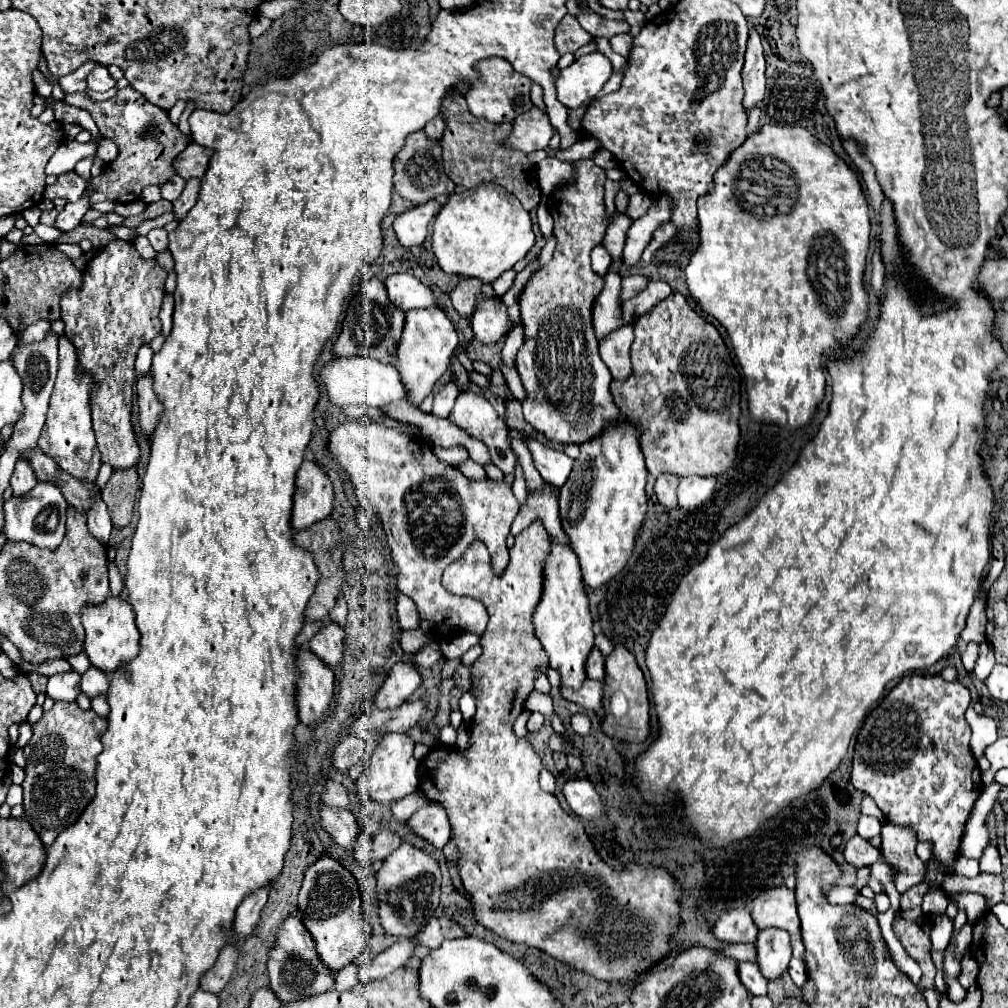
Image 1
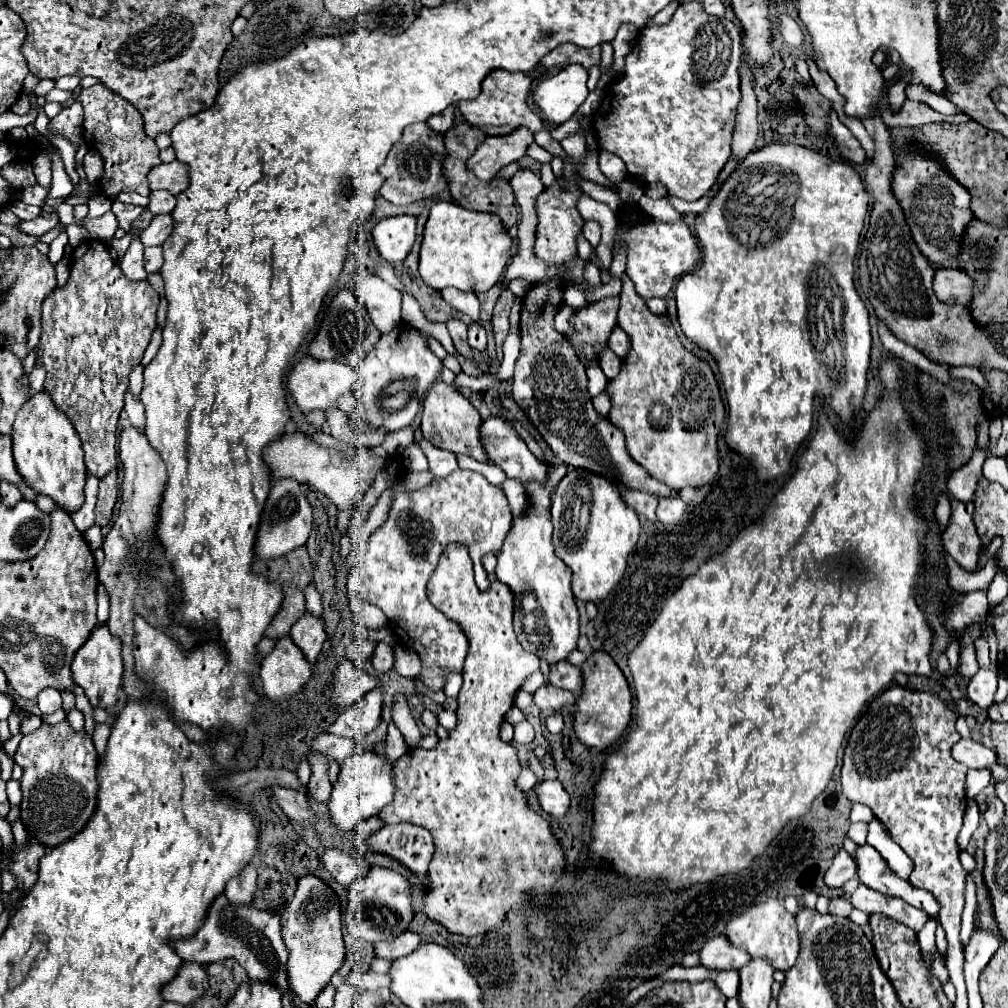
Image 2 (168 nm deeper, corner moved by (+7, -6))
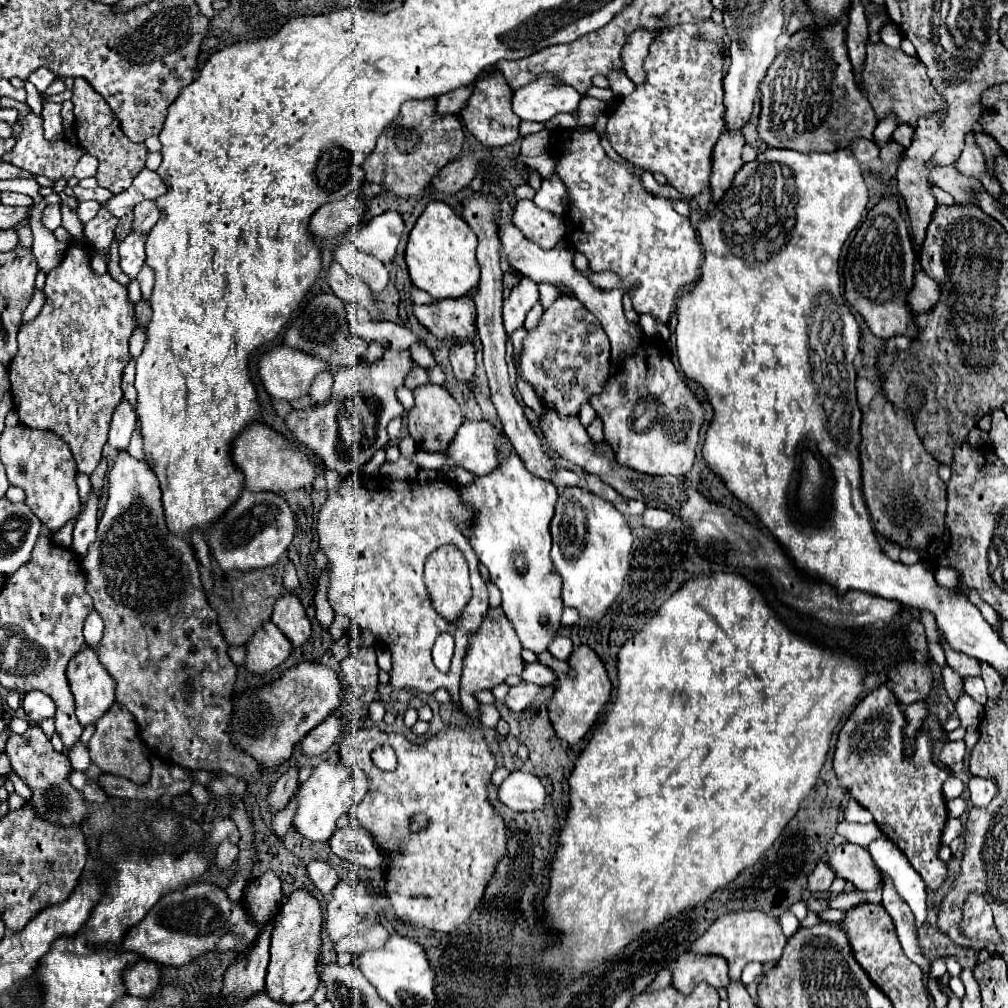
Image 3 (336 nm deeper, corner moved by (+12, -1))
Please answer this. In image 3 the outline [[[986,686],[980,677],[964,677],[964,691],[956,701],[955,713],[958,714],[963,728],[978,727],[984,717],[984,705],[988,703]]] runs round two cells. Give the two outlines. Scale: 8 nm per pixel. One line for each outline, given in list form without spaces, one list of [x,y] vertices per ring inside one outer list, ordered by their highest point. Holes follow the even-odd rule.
[[[964,677],[964,693],[980,705],[988,703],[986,686],[980,677]]]
[[[964,692],[954,701],[954,705],[955,713],[958,714],[960,725],[963,728],[978,727],[980,720],[984,717],[984,705],[978,704]]]

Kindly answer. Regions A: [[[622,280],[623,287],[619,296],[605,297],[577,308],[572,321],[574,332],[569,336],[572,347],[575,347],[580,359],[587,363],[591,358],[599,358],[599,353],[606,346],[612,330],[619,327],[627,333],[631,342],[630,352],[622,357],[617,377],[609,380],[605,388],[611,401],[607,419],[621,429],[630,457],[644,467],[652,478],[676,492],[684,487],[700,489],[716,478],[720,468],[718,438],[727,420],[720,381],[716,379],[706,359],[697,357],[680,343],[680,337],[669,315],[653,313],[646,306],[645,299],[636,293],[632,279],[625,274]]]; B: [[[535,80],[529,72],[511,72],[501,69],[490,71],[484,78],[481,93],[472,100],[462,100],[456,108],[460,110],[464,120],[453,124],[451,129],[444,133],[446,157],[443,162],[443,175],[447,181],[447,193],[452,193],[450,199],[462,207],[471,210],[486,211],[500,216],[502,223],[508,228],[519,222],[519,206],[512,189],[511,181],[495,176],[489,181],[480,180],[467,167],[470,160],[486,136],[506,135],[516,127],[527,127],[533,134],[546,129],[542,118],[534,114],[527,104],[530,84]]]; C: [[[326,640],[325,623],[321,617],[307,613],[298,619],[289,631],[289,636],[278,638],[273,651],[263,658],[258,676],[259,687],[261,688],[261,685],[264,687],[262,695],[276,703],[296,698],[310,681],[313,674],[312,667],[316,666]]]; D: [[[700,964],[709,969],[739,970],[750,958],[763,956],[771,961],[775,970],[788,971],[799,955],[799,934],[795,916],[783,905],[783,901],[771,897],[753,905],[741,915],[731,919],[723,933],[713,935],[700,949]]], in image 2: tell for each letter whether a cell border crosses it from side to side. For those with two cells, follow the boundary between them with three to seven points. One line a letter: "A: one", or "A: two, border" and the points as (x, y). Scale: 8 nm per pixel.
A: two, border (619, 296), (616, 317), (616, 324), (618, 326)
B: two, border (464, 120), (477, 126), (487, 135)
C: two, border (289, 635), (292, 642), (312, 666)
D: two, border (723, 931), (735, 946), (743, 948), (751, 957)

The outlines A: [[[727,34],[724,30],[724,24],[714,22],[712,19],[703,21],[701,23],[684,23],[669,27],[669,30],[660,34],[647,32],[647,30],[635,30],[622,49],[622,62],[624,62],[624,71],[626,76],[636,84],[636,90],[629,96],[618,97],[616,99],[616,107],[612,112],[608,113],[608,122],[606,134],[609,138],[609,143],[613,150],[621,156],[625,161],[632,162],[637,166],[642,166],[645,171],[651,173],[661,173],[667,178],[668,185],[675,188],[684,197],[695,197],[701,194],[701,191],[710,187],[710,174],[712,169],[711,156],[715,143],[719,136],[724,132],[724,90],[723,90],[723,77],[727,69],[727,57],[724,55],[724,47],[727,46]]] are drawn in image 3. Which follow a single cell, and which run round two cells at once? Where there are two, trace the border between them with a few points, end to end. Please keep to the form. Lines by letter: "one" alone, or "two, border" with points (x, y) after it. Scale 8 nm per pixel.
A: two, border (657, 34), (648, 45), (647, 53), (642, 63), (645, 80), (636, 85)

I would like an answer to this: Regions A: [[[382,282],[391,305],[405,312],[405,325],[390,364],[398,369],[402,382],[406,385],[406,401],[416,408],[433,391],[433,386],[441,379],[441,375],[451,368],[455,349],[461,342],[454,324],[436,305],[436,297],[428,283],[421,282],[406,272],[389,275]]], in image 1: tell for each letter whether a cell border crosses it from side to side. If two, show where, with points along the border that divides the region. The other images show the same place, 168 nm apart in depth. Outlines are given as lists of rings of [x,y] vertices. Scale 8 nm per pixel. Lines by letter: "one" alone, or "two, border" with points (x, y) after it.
A: two, border (435, 305), (411, 308), (405, 312)

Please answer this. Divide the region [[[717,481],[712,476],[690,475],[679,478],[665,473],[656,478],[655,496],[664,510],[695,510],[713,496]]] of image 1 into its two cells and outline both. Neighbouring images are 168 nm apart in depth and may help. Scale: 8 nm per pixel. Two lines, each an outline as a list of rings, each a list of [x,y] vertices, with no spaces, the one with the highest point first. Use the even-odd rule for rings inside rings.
[[[661,474],[655,481],[655,496],[657,502],[661,504],[664,510],[671,511],[678,508],[677,504],[677,487],[680,478],[672,474]]]
[[[690,475],[680,477],[677,487],[677,504],[681,510],[695,510],[706,503],[715,492],[718,479],[716,477],[704,477]]]

